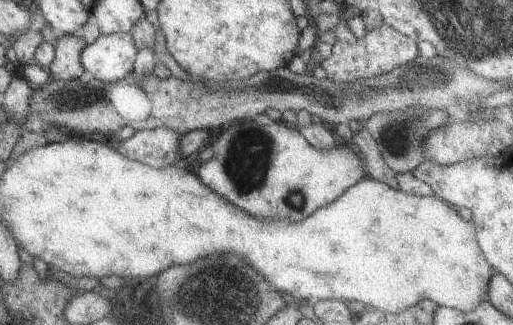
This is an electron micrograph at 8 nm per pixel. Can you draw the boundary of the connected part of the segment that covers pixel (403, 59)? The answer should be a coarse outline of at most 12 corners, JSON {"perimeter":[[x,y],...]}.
{"perimeter":[[341,21],[321,62],[330,81],[353,85],[421,55],[388,24],[357,38]]}

